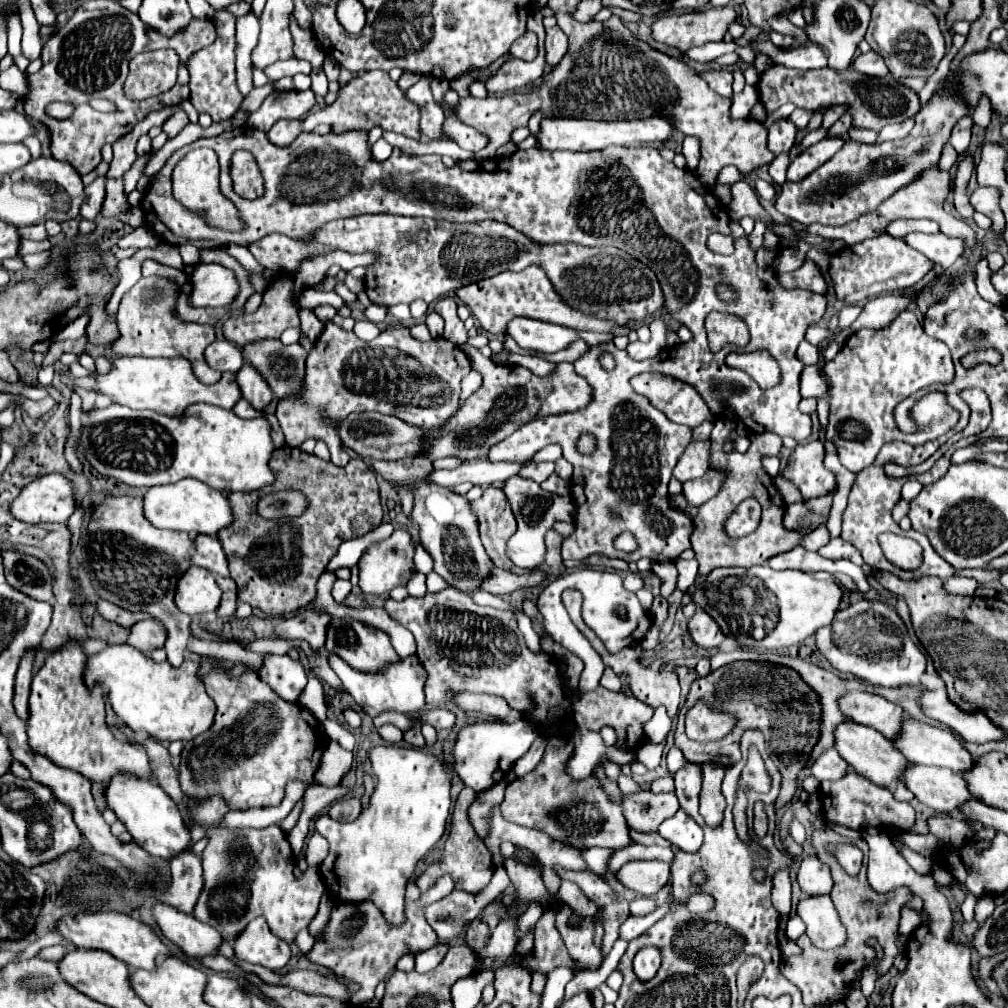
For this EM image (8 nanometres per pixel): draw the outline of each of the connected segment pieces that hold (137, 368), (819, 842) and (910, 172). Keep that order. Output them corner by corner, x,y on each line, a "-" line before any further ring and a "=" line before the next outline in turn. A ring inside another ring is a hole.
116,356
112,360
112,368
108,374
98,374
96,370
90,372
74,362
68,366
74,378
94,376
96,378
96,392
106,394
112,402
134,408
134,410
154,410
164,416
180,416
186,406
194,402
206,402
220,408
230,410
238,398
240,390
236,384
236,374
226,372
216,384
202,384
194,374
186,358
140,358
140,356
=
818,828
812,832
812,846
816,856
822,858
824,864
830,866
832,878
834,878
834,888
830,892
832,902
838,910
838,916
842,920
842,924
848,930
848,938
846,944
842,948
836,950
816,950
812,944
802,948
800,956
790,956
784,958
780,970
782,974
798,986
798,990
802,990
802,1000
806,1006
830,1006
838,1000
842,1000
848,992
850,992
850,982
874,960
876,952
874,948
868,944
870,938
876,938
876,942
884,948
884,958
878,964
878,972
880,976
884,972
888,972
888,968
894,962
894,956
900,952
896,946
896,936
898,936
898,920
900,920
900,908
904,904
908,904
912,900
912,890
908,890
906,886
892,890
888,896
880,896
874,890
870,890
868,882
866,882
866,860
862,864
862,870
856,878
844,874
844,870
838,866
838,862
828,856
824,852
824,844
828,842
836,842
838,838
828,838
828,828
=
944,86
944,90
932,96
928,106
916,114
916,126
904,140
880,142
872,146
846,140
842,150
834,154
834,158
830,158
824,166
808,174
808,178
800,182
784,182
774,206
786,218
806,226
812,222
842,226
850,220
856,220
858,216
874,210
890,194
916,180
920,172
936,166
942,146
948,142
954,124
966,114
972,114
972,110
960,102
948,86

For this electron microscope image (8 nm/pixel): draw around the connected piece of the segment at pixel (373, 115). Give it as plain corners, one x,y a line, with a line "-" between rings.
370,70
340,86
336,102
320,110
320,120
322,124
330,124
334,134
344,134
348,130
370,132
374,126
378,126
382,130
404,134
412,140
420,140
420,112
422,108
406,98
406,92
400,90
400,86
388,76
388,72

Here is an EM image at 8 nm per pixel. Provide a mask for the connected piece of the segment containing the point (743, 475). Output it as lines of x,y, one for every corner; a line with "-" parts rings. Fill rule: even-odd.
718,418
716,424
714,424
714,430
712,430
712,436
710,436
710,442
712,442
712,464
710,466
726,470
728,478
724,480
720,494
716,494
716,498
708,500
704,506
698,508
698,516
694,520
694,532
692,532
692,538
690,538
692,550
694,550
696,560
700,564
698,570
700,570
702,576
710,574
718,566
746,566
748,568
748,566
764,564
770,556
792,550
804,538
800,532
784,528
782,518
784,518
786,504
784,504
780,492
776,490
772,476
762,466
764,456
776,456
780,452
782,438
772,434
772,432
754,434
752,446
748,448
746,454
740,454
740,452
724,454
722,446
724,446
730,432
732,432
732,422
728,418
-
746,498
756,498
760,502
760,506
762,506
760,526
758,526
756,532
752,532
744,538
732,538
724,530
724,522
728,520
728,514
732,514
732,510
736,510
736,506

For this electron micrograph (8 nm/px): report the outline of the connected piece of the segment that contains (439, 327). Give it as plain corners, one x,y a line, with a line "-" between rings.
430,312
430,314
426,316
426,326
428,326
428,330
430,330
432,338
438,338
438,336
442,336
442,330
444,330
444,320
440,318
440,314

